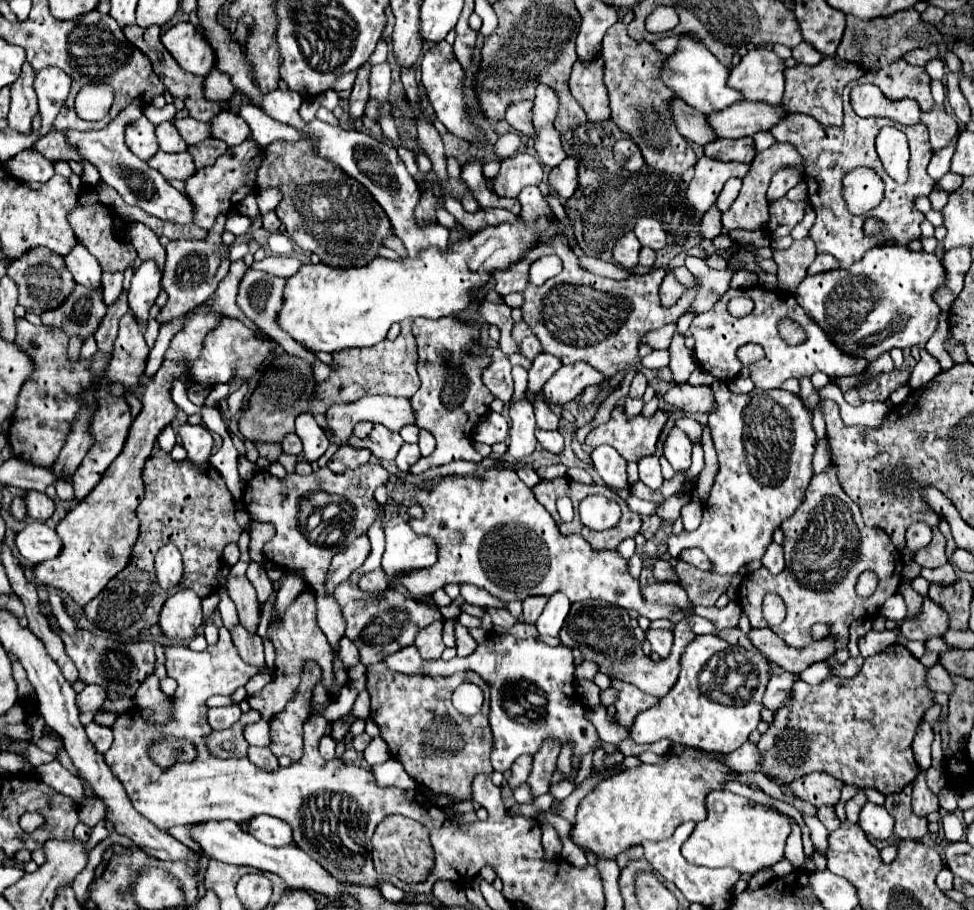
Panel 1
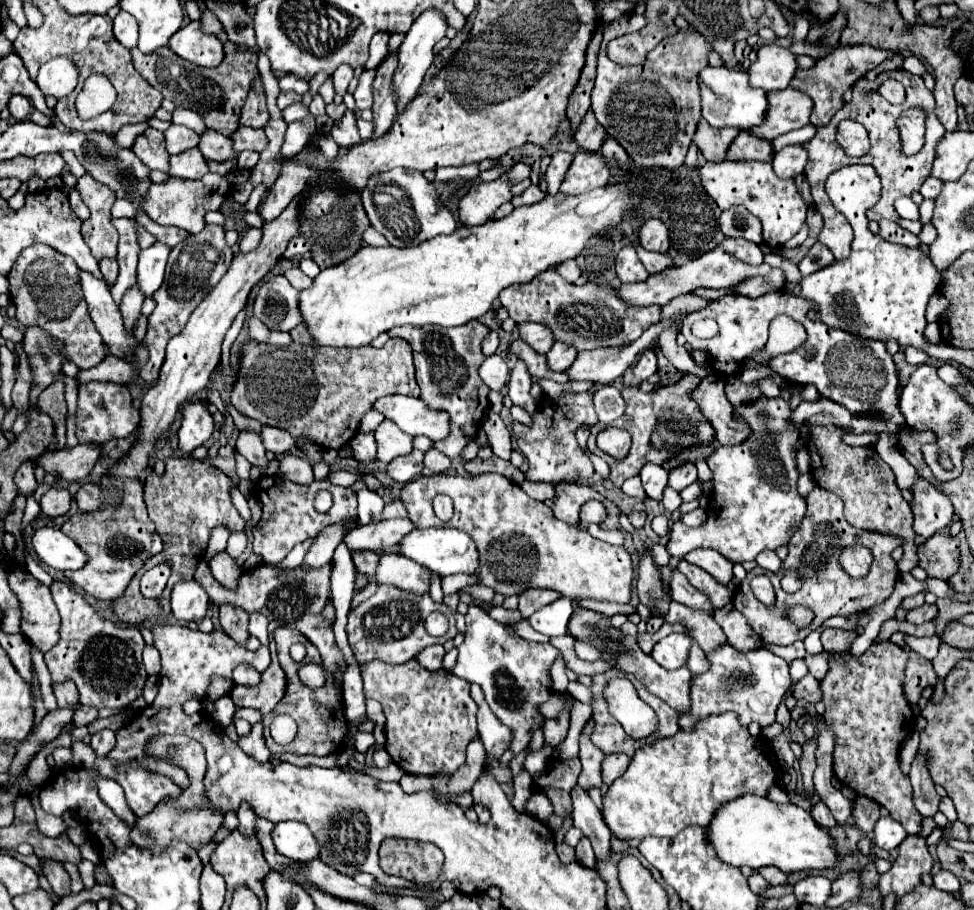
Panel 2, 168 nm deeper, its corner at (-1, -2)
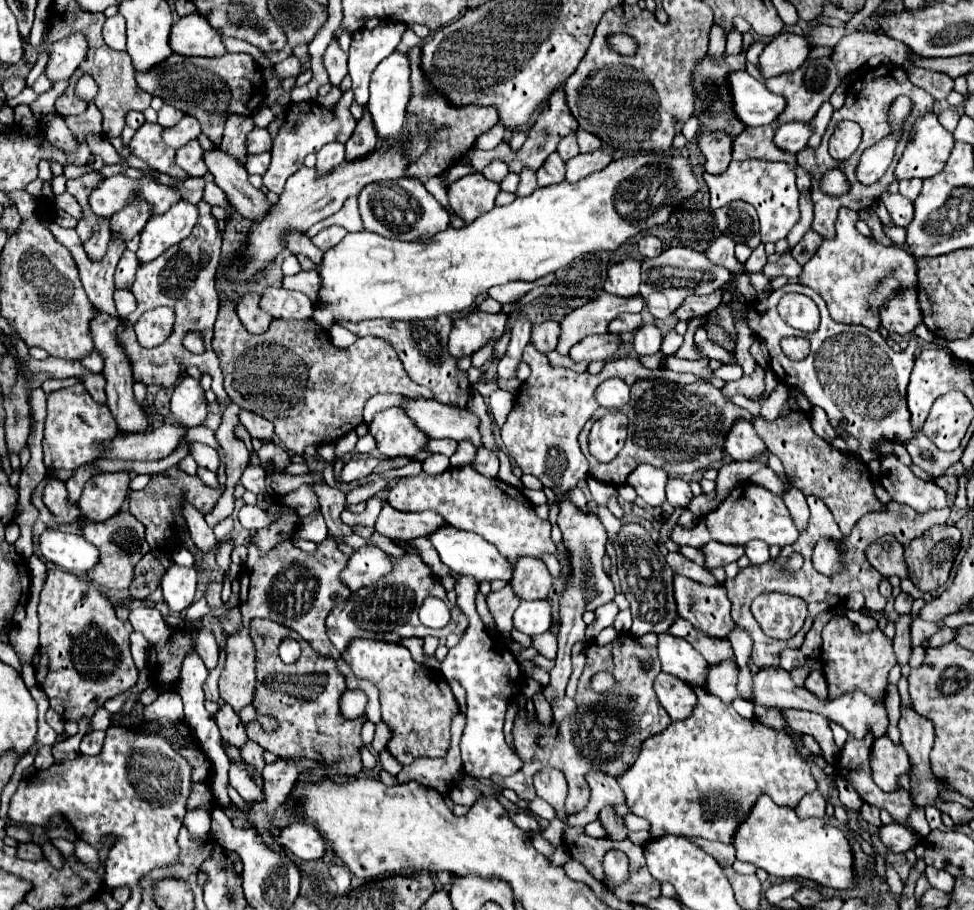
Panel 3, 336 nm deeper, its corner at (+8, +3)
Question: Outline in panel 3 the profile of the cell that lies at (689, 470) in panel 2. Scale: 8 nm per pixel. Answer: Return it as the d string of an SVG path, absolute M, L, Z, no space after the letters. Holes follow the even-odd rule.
M683 478L667 480L667 500L671 506L687 506L691 500L691 488Z

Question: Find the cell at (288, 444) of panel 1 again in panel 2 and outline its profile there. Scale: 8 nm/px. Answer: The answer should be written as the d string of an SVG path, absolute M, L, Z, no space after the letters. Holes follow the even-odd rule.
M262 427L262 429L260 429L260 437L262 437L264 447L266 447L270 453L284 455L284 453L290 453L290 451L294 449L294 439L292 439L286 431L282 431L282 429Z

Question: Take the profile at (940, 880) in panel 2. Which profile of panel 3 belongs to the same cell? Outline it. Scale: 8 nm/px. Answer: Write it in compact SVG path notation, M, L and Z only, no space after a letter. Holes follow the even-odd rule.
M927 866L925 876L927 876L927 880L929 880L929 884L931 884L933 888L943 890L943 892L953 890L953 882L955 882L955 878L951 878L951 874L947 874L945 870L935 870L933 866Z

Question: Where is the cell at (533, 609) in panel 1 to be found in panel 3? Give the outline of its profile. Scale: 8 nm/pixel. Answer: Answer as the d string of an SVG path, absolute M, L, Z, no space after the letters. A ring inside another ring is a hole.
M519 558L509 584L519 600L537 600L549 596L553 580L547 566L537 558Z

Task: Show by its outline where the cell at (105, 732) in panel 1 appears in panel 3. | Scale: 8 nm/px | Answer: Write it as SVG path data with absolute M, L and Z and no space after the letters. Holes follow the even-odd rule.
M95 730L95 732L85 734L83 742L81 742L81 754L87 754L87 756L99 754L103 740L105 740L105 730Z

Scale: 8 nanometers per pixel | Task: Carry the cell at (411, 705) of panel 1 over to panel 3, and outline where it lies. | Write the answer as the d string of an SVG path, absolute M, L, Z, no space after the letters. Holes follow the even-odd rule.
M355 640L347 648L347 654L343 654L343 660L351 666L353 674L361 680L369 680L375 684L381 692L381 716L383 722L391 730L391 738L387 742L387 750L403 764L411 764L417 758L429 756L429 758L443 758L449 750L451 744L451 720L459 712L459 704L451 692L451 686L443 678L439 670L431 670L427 666L419 666L413 658L411 652L401 646L401 644L387 644L387 642L375 642L375 640Z

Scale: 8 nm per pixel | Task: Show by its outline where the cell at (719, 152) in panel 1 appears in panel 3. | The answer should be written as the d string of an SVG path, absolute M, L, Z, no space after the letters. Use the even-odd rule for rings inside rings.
M757 126L757 128L745 128L735 140L733 140L733 160L747 160L747 158L761 158L771 162L787 162L795 164L795 156L779 150L773 144L773 126Z

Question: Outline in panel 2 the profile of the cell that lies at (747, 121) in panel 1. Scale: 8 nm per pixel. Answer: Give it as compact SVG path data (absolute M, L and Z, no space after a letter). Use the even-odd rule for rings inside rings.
M792 87L768 93L768 103L770 107L768 107L764 123L752 129L758 137L772 141L778 135L784 135L792 129L800 129L810 123L812 99L808 99L808 95Z

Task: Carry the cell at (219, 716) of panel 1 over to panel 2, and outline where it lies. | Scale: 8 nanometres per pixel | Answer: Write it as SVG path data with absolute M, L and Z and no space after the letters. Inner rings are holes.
M224 695L224 697L220 697L220 699L214 703L212 721L218 723L220 727L228 727L230 721L232 721L232 717L234 717L234 711L236 711L236 707L234 707L232 699L230 699L228 695Z

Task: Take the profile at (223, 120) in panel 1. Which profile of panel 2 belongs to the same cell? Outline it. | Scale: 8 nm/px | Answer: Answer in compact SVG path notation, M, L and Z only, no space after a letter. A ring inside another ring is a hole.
M238 127L232 135L234 149L240 151L264 151L266 147L266 133L264 129L252 129L252 127Z

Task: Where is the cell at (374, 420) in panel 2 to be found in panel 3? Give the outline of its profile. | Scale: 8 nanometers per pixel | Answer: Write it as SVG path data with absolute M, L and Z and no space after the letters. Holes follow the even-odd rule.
M379 394L379 396L373 396L373 398L365 404L363 420L369 424L377 412L381 412L381 410L385 410L385 408L389 408L389 406L397 406L399 402L401 402L401 396L397 396L397 394L395 394L395 396L391 394L391 396L387 396L387 398L381 396L381 394Z

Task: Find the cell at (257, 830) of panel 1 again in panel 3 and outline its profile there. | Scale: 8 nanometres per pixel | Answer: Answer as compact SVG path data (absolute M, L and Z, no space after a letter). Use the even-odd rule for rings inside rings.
M293 822L279 832L279 844L299 860L319 860L327 852L323 836L309 824Z

